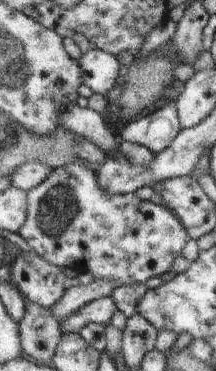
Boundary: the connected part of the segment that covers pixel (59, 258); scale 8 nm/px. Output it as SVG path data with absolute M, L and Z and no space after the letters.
M78 161L53 169L53 172L51 172L41 184L26 192L26 200L26 220L18 233L33 249L33 252L36 252L36 254L41 256L43 260L51 262L53 266L57 266L61 270L67 269L70 273L81 275L87 273L91 275L92 280L101 280L101 278L105 278L105 280L113 280L113 282L115 282L115 288L135 285L137 283L145 283L150 278L160 277L161 274L170 272L171 266L173 266L173 261L176 258L179 258L179 256L182 256L183 246L185 246L185 242L188 240L185 228L181 225L181 222L176 218L169 207L155 204L152 201L139 200L135 194L113 194L113 196L111 196L109 192L101 190L101 186L97 184L97 172Z

